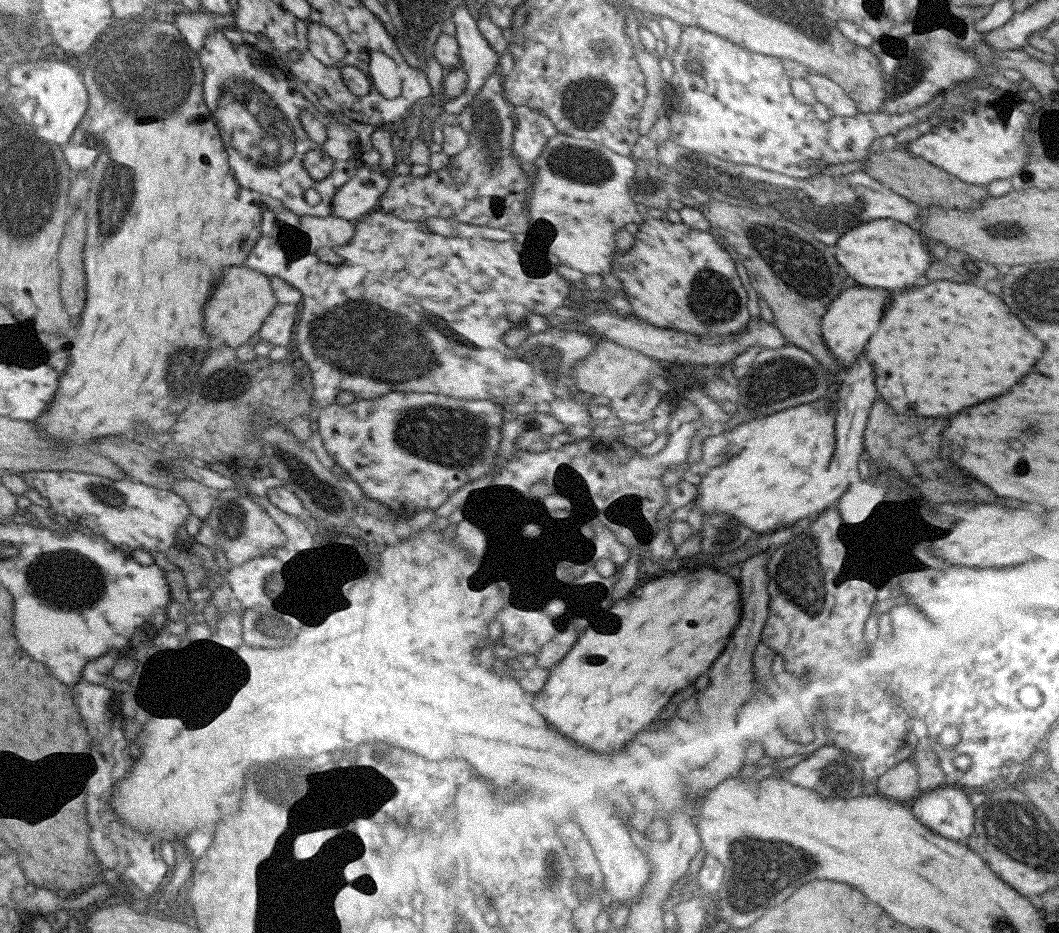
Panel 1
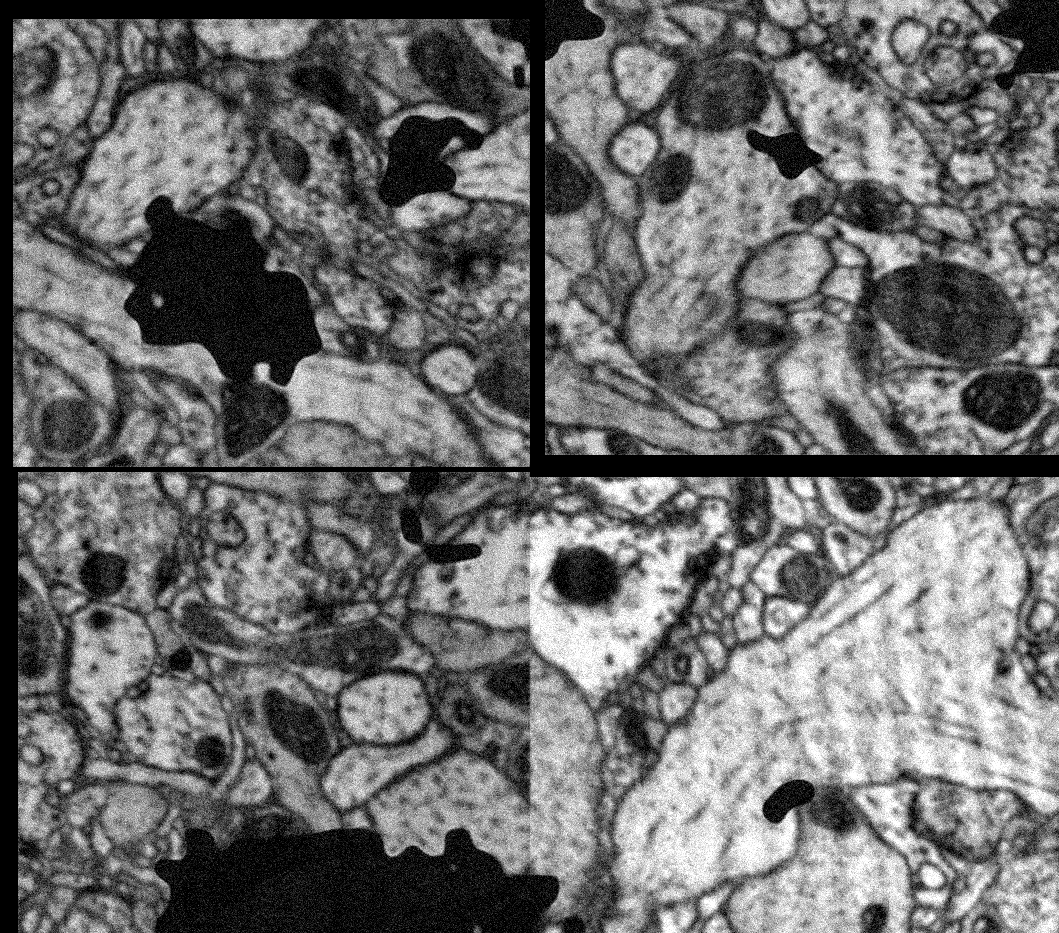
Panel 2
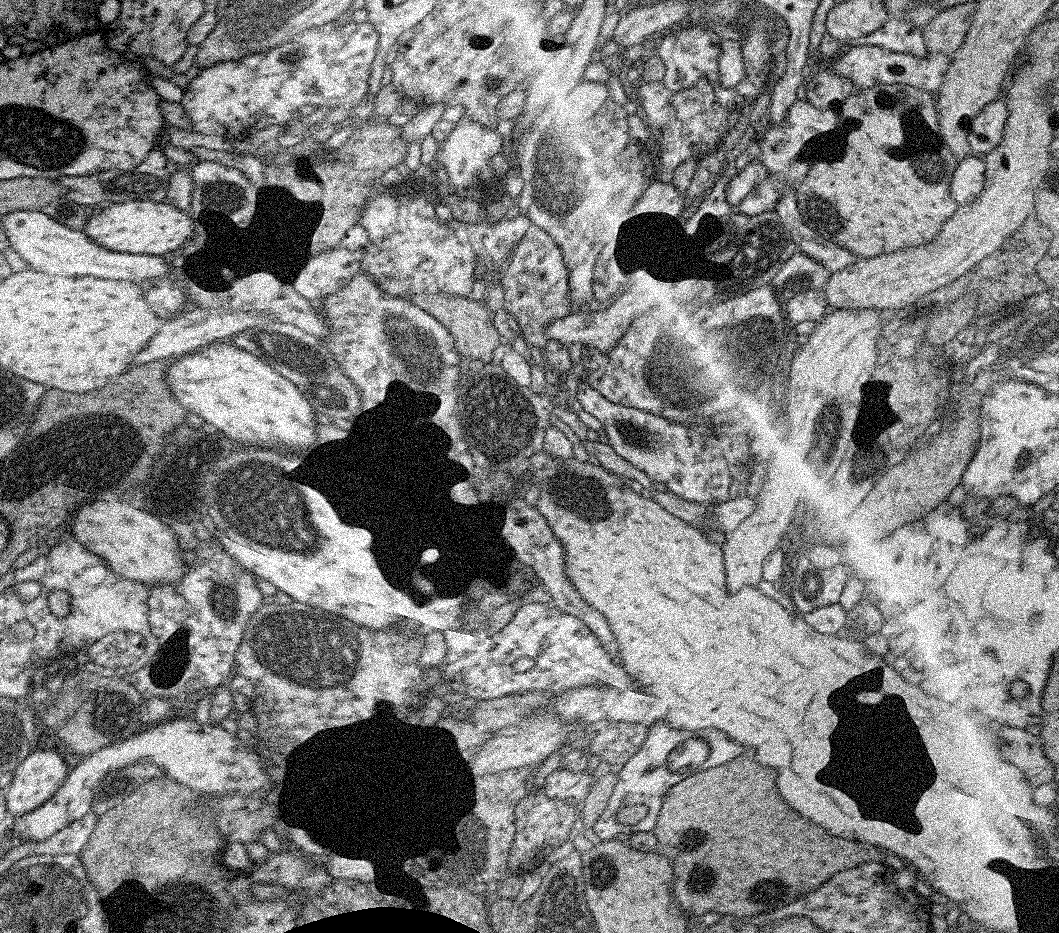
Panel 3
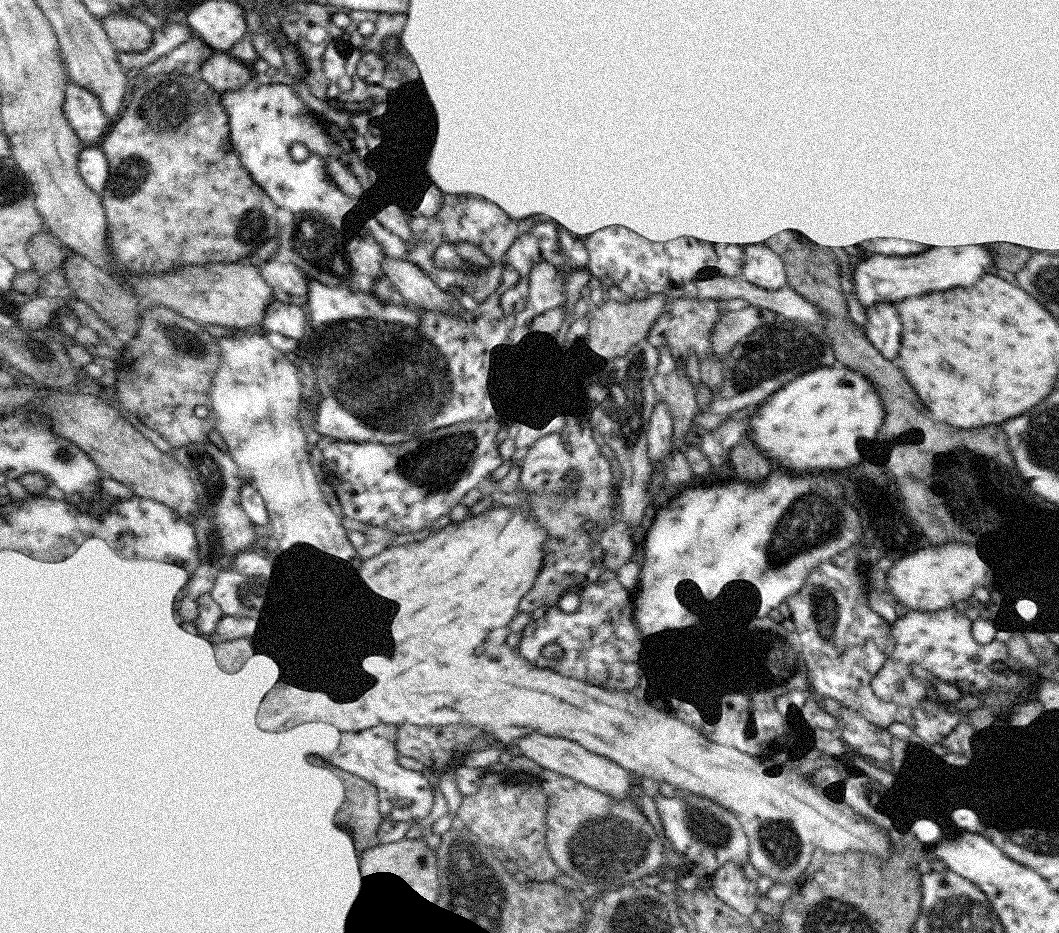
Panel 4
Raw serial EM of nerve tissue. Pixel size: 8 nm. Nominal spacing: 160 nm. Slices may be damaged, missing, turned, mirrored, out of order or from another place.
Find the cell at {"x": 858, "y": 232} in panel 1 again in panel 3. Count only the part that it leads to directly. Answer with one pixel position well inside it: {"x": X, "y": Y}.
{"x": 148, "y": 228}

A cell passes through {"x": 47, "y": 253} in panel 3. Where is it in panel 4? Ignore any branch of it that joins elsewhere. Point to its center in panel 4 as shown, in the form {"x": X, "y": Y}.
{"x": 953, "y": 263}

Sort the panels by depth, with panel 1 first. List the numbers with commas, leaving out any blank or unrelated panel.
1, 2, 4, 3

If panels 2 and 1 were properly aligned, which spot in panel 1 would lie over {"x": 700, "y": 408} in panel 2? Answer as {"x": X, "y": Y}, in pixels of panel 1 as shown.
{"x": 161, "y": 452}

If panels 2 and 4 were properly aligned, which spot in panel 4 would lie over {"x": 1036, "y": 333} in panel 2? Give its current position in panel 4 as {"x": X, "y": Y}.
{"x": 469, "y": 394}

